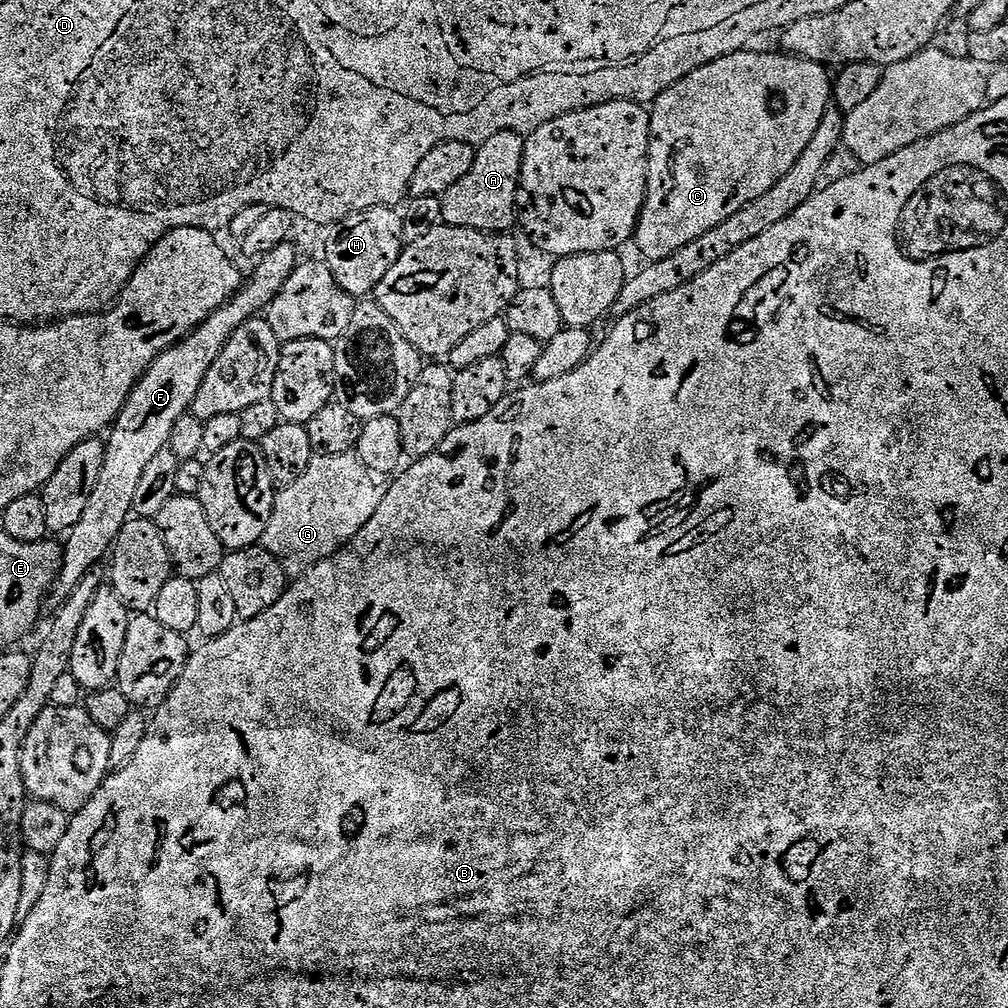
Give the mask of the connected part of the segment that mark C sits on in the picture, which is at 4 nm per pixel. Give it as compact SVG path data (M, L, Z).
M780 50L748 51L731 52L695 68L651 105L648 193L634 237L645 261L670 258L694 238L702 238L706 230L726 222L730 214L738 214L738 210L766 194L802 158L802 150L810 146L810 138L830 111L834 80L825 65Z

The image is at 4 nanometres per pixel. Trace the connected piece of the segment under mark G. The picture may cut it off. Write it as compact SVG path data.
M328 450L323 454L313 455L308 467L285 484L288 485L284 489L281 487L276 493L276 501L270 514L270 526L266 530L264 540L271 551L282 557L284 571L298 574L319 560L331 556L333 552L339 552L343 545L356 537L358 530L362 530L362 526L366 526L366 522L374 518L374 510L382 506L382 498L386 498L388 493L389 481L385 473L366 466L355 451Z

